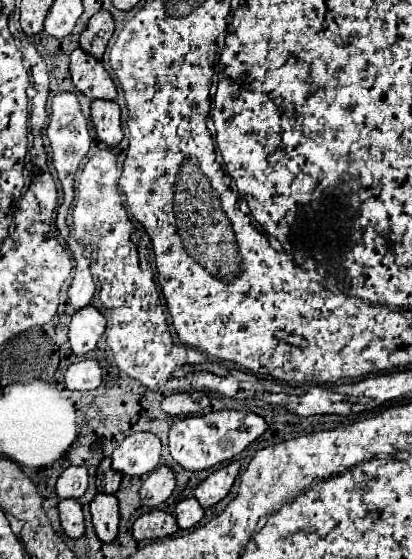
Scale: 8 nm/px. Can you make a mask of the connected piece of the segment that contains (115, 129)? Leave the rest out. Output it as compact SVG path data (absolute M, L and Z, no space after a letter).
M93 100L91 102L91 122L97 136L107 146L115 146L123 138L121 130L121 108L115 100Z

